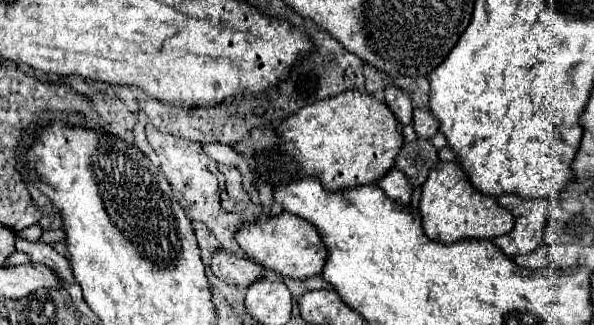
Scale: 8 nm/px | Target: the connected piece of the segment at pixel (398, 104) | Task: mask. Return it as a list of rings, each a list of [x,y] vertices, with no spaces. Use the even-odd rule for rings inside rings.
[[[387,86],[385,88],[385,102],[387,102],[387,106],[391,106],[393,114],[397,116],[397,120],[403,126],[411,122],[411,118],[413,118],[413,100],[403,88]]]

